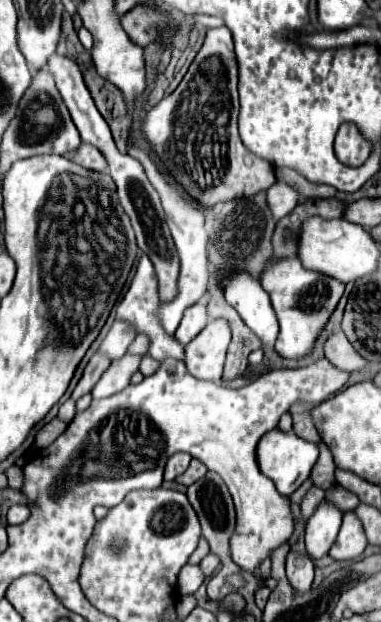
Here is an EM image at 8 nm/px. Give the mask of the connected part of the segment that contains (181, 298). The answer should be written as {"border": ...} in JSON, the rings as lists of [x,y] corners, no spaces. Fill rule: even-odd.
{"border":[[[128,144],[128,154],[134,156],[136,160],[142,162],[152,186],[158,190],[160,198],[162,198],[162,206],[164,206],[164,212],[166,212],[166,222],[170,226],[170,232],[172,232],[172,238],[176,242],[176,250],[178,250],[178,256],[180,256],[180,276],[178,276],[178,294],[170,300],[170,302],[160,302],[158,304],[158,320],[162,324],[162,328],[172,336],[182,320],[182,314],[186,308],[194,306],[202,294],[206,292],[206,286],[208,286],[208,278],[210,278],[210,272],[208,272],[208,258],[206,258],[206,244],[208,244],[208,234],[204,230],[204,210],[198,202],[194,202],[180,186],[176,184],[168,184],[164,180],[164,176],[158,172],[156,164],[150,160],[150,156],[138,148],[134,148],[132,144]]]}

